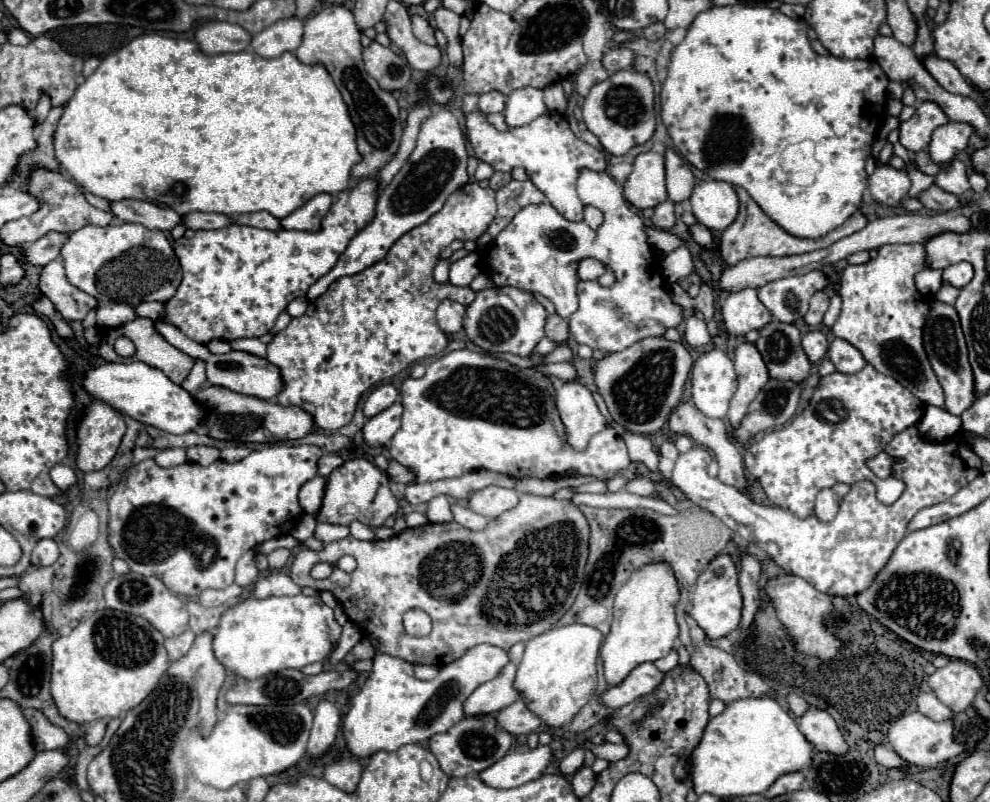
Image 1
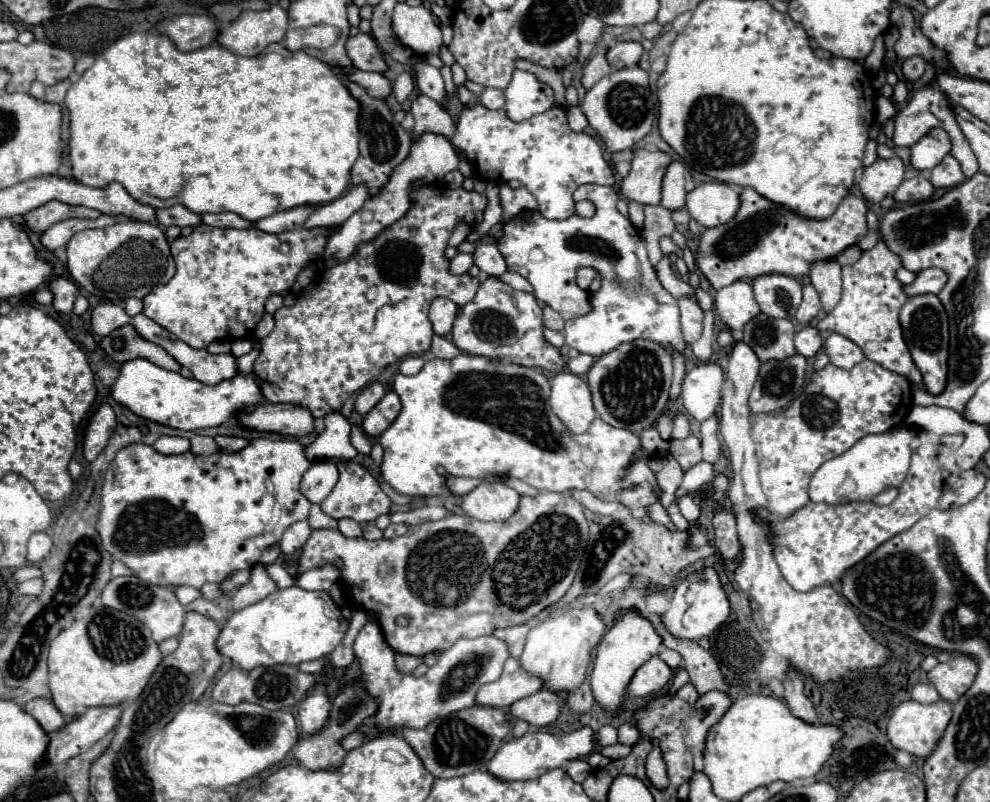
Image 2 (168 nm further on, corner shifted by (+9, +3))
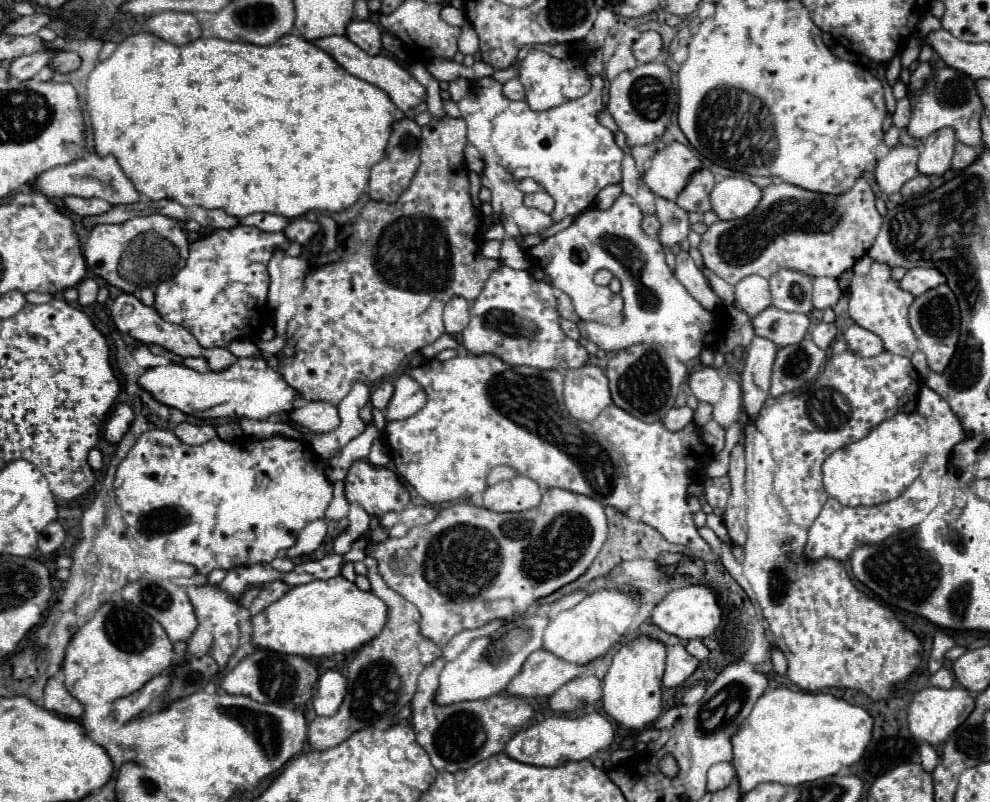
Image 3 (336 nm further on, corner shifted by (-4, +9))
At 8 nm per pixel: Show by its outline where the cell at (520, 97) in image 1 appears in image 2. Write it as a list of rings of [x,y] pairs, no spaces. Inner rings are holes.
[[[515,71],[509,87],[505,89],[505,113],[511,121],[525,121],[537,113],[553,107],[551,87],[539,83],[527,71]]]

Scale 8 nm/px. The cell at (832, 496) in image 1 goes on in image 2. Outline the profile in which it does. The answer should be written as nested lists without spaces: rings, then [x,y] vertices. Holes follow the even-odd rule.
[[[897,427],[881,435],[867,435],[843,455],[825,461],[811,477],[809,497],[813,503],[847,503],[871,501],[885,487],[899,487],[909,471],[909,459],[919,445],[919,431]]]

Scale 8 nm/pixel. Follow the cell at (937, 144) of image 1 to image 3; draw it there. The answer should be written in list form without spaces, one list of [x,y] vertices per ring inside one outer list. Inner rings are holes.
[[[940,129],[924,139],[922,153],[918,159],[918,171],[922,175],[944,175],[950,169],[950,161],[954,155],[954,131],[952,129]]]

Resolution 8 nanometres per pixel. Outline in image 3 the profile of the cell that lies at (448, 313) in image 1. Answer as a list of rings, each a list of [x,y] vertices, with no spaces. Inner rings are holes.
[[[452,297],[444,309],[444,327],[448,335],[458,335],[470,321],[470,305],[462,297]]]

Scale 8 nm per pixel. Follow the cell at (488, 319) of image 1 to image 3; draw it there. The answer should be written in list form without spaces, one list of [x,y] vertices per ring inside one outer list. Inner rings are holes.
[[[506,265],[498,267],[484,289],[476,297],[474,305],[470,307],[470,323],[462,331],[462,345],[472,355],[494,355],[500,357],[506,365],[528,365],[534,369],[576,369],[582,367],[590,355],[588,351],[574,339],[566,337],[560,329],[560,313],[556,307],[556,297],[552,293],[552,285],[548,281],[534,279],[530,271],[516,271]]]

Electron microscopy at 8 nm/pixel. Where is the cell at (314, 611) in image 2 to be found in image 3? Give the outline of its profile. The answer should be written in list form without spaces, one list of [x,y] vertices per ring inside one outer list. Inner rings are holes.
[[[342,575],[328,581],[312,581],[290,589],[276,603],[252,617],[252,643],[278,653],[302,657],[332,657],[354,651],[372,641],[388,621],[388,607],[372,591],[358,589]]]

